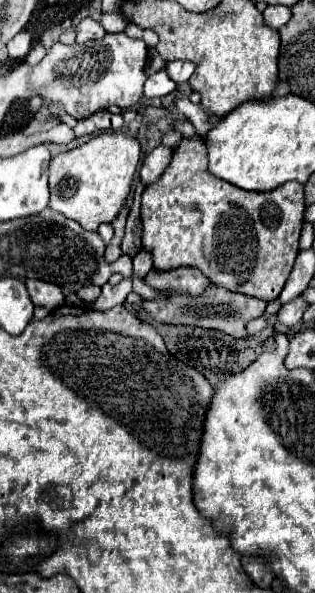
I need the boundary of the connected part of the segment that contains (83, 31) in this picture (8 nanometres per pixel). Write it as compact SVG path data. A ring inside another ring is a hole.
M84 17L84 19L76 25L76 41L78 41L78 43L102 39L104 35L106 35L104 27L102 27L98 21L94 21L92 17Z

